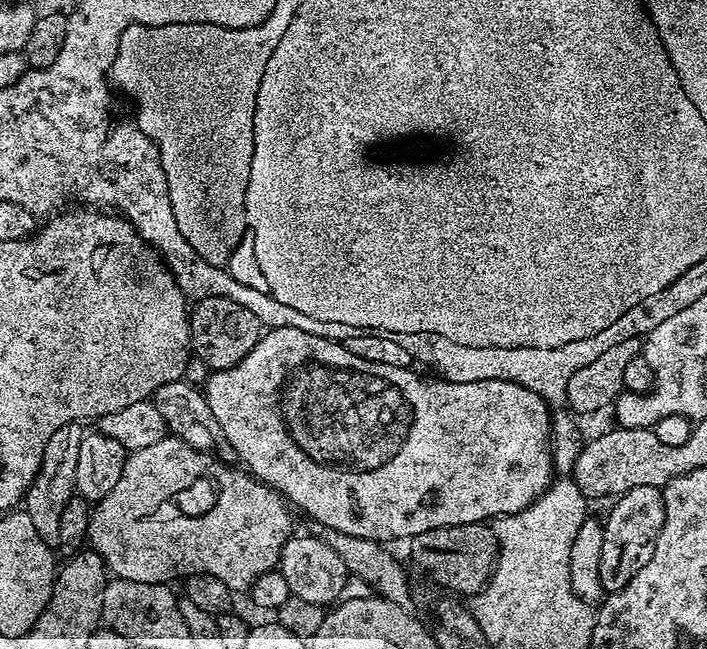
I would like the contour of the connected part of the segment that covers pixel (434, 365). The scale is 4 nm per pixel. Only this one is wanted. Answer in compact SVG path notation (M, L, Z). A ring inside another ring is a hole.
M334 323L323 325L322 330L329 339L343 341L360 336L362 333L388 338L406 350L415 363L420 362L428 366L434 371L431 373L439 379L450 381L452 384L488 380L511 381L543 398L545 403L554 410L561 409L566 400L552 400L552 392L548 392L548 388L556 388L556 392L559 392L564 391L569 384L566 380L564 380L565 384L560 384L560 376L564 376L564 372L560 372L560 352L572 352L572 348L584 348L584 344L588 344L588 340L595 339L596 335L592 332L586 336L580 336L580 339L568 340L556 345L478 345L463 344L432 329L396 331L379 328L376 325Z

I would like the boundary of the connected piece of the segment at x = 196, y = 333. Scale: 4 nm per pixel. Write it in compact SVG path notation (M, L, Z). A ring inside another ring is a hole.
M202 296L190 308L188 328L192 331L191 355L196 356L212 372L234 366L254 350L262 335L262 320L245 306L226 297Z

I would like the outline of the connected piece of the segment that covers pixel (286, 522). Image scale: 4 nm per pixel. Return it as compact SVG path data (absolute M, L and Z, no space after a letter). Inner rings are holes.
M176 434L164 436L162 442L154 442L154 446L146 446L142 450L138 450L129 455L122 478L118 478L118 486L114 486L114 490L110 490L110 494L106 494L106 498L95 501L94 507L91 509L91 520L88 526L91 550L97 552L103 558L107 571L111 573L115 579L167 585L169 582L172 582L168 580L174 579L175 576L180 576L179 578L187 578L189 576L203 574L205 576L213 576L222 582L226 582L226 586L233 590L239 590L239 588L248 590L251 589L252 583L254 583L262 574L273 571L273 569L279 565L283 546L294 532L294 529L292 529L292 516L288 513L290 508L284 497L281 496L279 492L269 488L264 481L256 479L255 476L249 474L247 471L241 470L239 467L236 467L237 469L228 468L232 466L225 466L223 463L217 462L215 459L212 461L210 457L212 456L209 455L207 451L200 451L190 447L184 439L181 439L181 437ZM205 474L211 477L217 488L216 501L214 502L213 509L206 514L202 514L201 517L187 517L186 514L182 514L182 510L177 506L176 496L180 495L182 490L190 487L193 482L201 479Z

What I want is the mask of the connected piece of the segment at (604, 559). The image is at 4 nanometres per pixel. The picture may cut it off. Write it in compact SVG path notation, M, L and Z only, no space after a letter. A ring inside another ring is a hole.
M634 486L634 490L623 492L615 497L608 517L603 517L602 552L599 559L598 573L605 593L622 590L654 554L658 534L664 521L664 500L661 489L654 486Z

